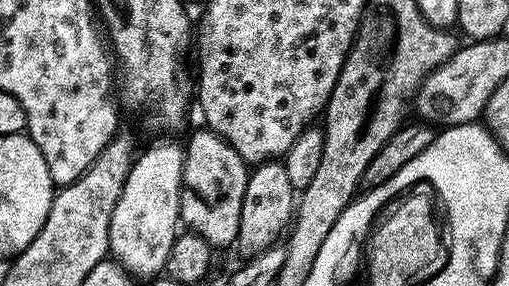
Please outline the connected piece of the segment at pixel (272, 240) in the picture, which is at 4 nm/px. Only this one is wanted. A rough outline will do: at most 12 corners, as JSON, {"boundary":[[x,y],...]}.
{"boundary":[[285,163],[246,177],[236,248],[275,247],[291,227],[296,191]]}

